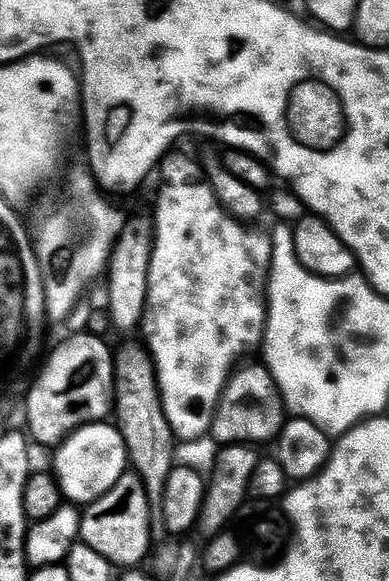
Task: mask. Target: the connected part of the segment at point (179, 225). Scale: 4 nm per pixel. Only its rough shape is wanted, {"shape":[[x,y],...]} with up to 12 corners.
{"shape":[[164,155],[142,338],[195,443],[267,329],[271,236]]}

